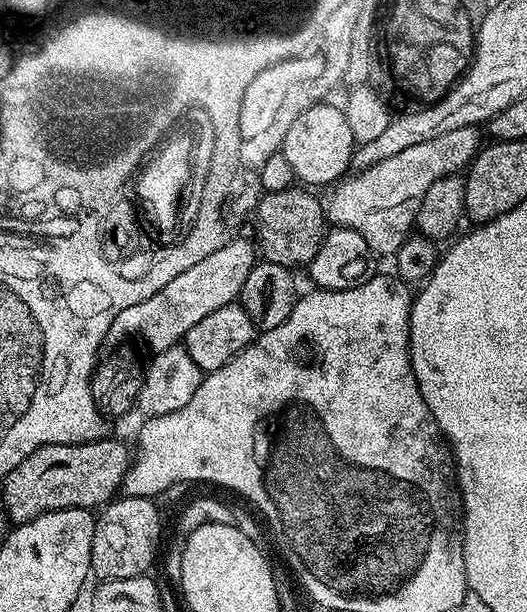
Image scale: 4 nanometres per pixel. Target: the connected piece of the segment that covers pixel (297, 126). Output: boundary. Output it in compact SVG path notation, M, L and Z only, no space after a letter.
M321 102L310 106L310 110L302 110L284 139L282 151L286 162L290 162L290 170L294 170L297 181L308 186L335 185L352 166L352 149L357 145L356 139L354 134L350 134L343 107L336 105L335 108L328 103Z

